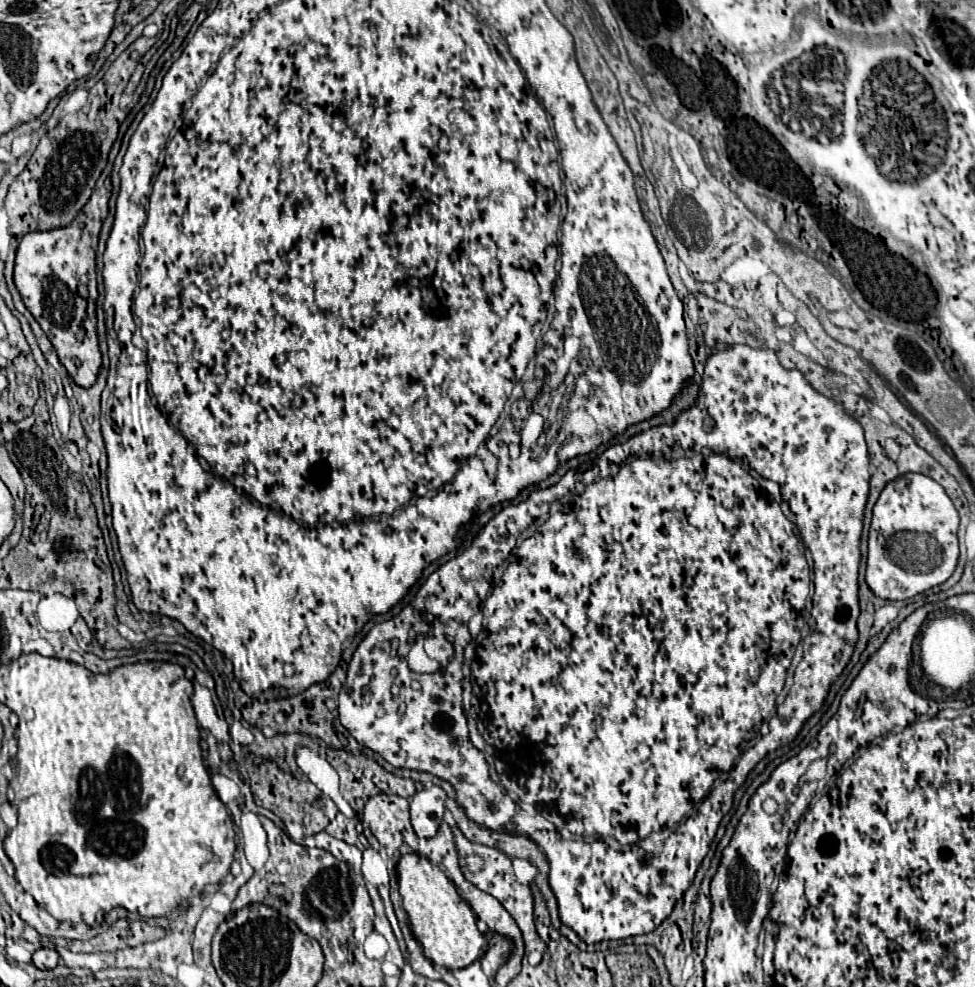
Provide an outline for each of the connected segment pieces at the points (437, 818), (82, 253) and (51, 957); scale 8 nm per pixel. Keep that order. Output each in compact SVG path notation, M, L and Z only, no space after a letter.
M439 786L425 788L411 798L411 824L419 838L433 838L443 822L447 794Z
M107 166L97 180L97 186L79 218L71 226L59 230L35 230L23 234L15 252L15 272L13 280L23 298L23 304L39 322L51 344L55 346L61 364L67 368L75 384L89 388L97 380L97 370L101 366L101 352L97 342L97 282L95 282L95 258L101 224L109 212L111 196L111 168Z
M39 948L39 950L33 954L33 966L39 968L39 970L51 970L51 968L57 966L57 962L59 962L57 950Z

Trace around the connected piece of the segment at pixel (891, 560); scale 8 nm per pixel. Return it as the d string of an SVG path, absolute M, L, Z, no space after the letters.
M903 474L891 480L873 506L867 556L867 586L885 600L907 600L943 584L955 570L959 512L945 490L925 474Z

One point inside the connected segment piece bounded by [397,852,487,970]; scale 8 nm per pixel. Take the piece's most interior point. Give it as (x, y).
(441, 922)

